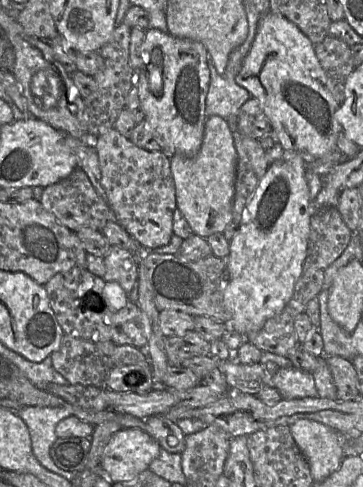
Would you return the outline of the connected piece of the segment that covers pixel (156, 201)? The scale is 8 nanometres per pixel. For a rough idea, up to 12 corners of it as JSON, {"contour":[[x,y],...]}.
{"contour":[[115,128],[93,140],[115,219],[146,250],[167,245],[171,158]]}

